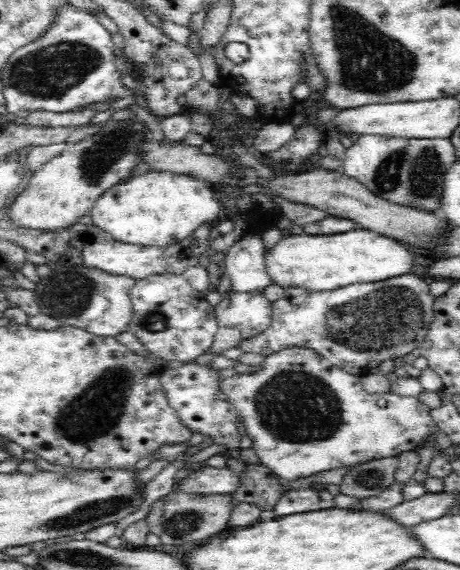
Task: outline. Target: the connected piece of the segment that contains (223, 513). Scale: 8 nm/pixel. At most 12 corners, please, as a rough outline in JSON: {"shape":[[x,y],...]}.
{"shape":[[171,491],[149,506],[161,544],[197,544],[229,526],[230,494]]}

